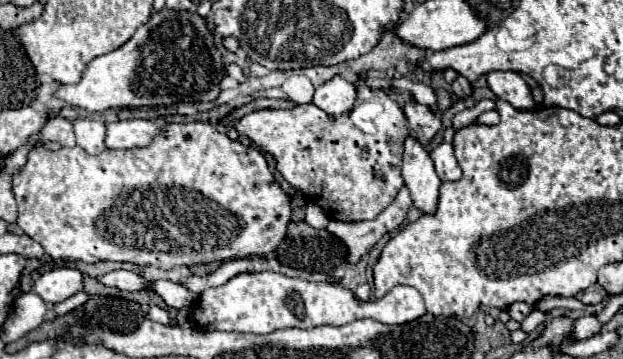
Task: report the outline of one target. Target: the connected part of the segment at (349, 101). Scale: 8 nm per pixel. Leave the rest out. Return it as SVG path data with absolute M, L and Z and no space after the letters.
M333 76L329 82L321 84L315 90L313 104L325 110L331 116L341 116L351 112L357 98L357 90L353 82L347 82L341 76Z

